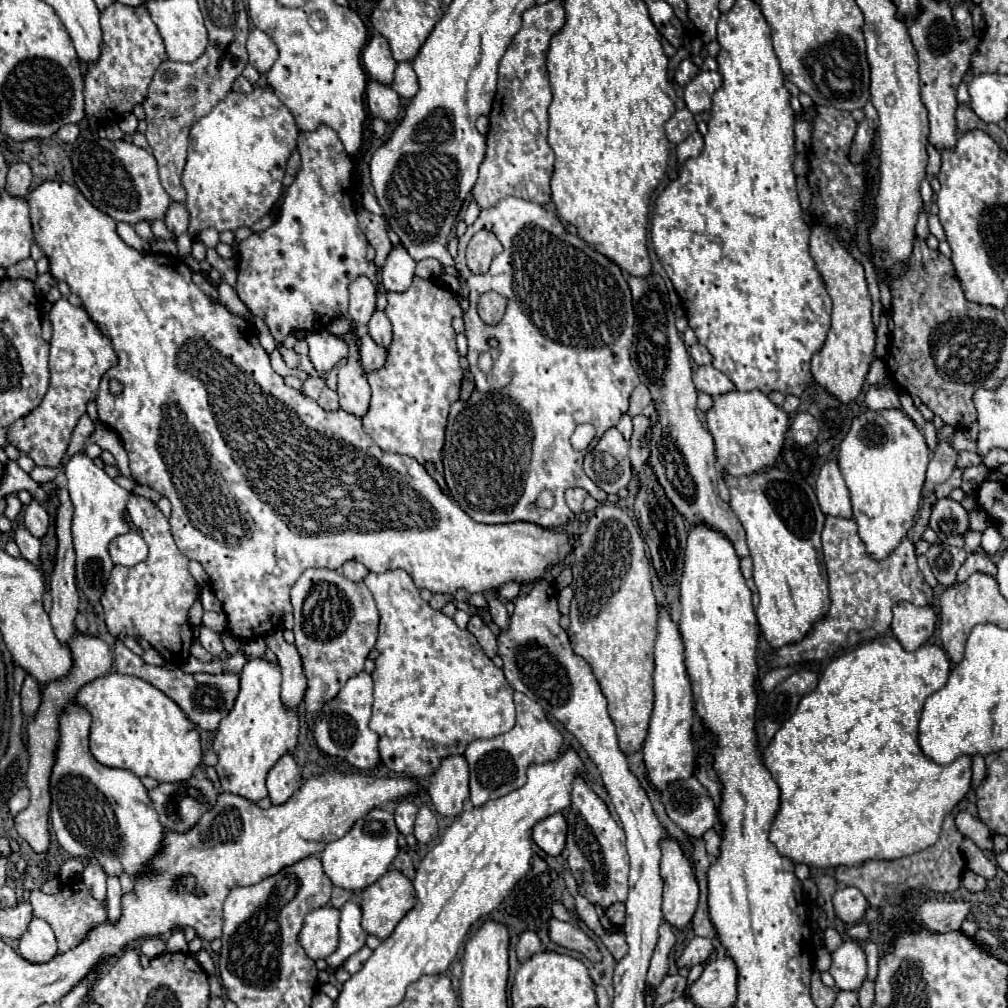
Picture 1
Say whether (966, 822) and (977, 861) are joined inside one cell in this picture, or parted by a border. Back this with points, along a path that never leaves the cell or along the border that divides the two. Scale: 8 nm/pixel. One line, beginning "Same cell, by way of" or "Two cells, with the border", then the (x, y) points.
Two cells, with the border (965, 839), (970, 838), (970, 840), (973, 840), (983, 851), (987, 851), (987, 853), (991, 854), (992, 856)

